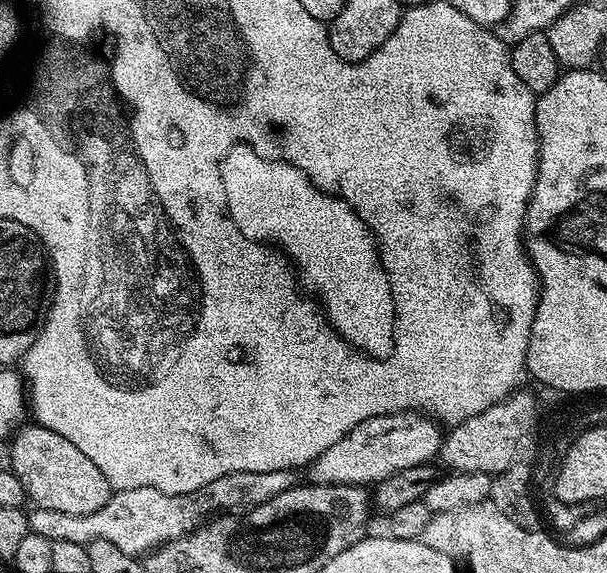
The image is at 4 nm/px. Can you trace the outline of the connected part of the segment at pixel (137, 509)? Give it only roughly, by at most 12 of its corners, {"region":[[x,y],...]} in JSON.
{"region":[[228,473],[169,495],[115,490],[87,515],[34,507],[53,543],[112,541],[142,557],[211,513],[254,507],[293,473]]}

